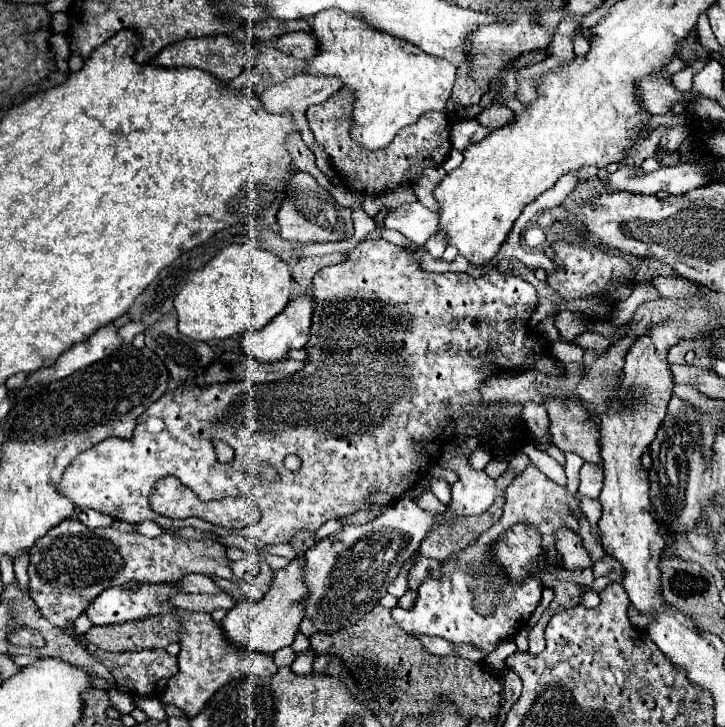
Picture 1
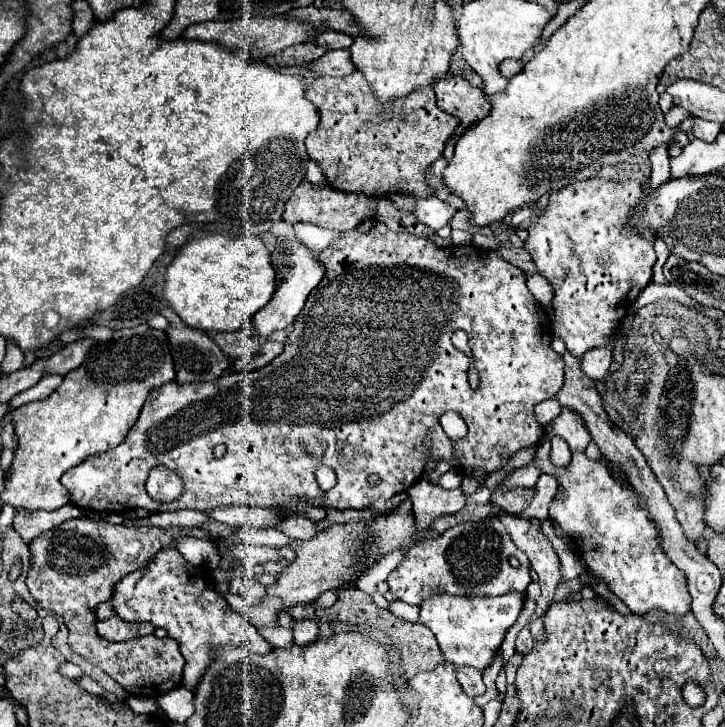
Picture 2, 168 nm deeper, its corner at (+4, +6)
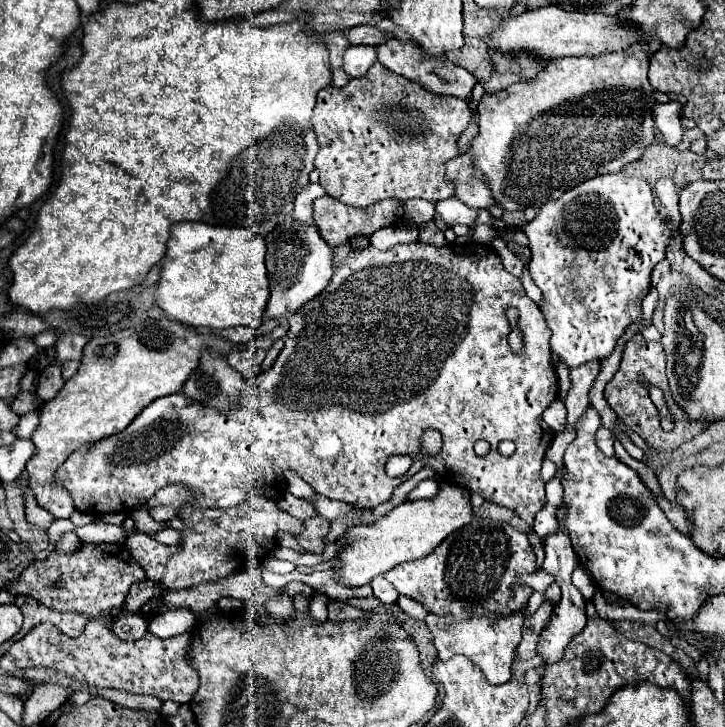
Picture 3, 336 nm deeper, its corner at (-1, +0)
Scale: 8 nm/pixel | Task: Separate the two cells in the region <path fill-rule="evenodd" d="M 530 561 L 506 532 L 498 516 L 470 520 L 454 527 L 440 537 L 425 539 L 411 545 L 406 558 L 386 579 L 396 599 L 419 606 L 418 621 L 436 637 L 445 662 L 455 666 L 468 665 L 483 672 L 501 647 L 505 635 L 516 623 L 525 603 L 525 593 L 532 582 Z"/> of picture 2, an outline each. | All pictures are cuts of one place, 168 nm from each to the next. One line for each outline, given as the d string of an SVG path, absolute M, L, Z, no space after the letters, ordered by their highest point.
M498 516L470 520L440 537L411 545L406 558L386 579L396 599L420 606L427 594L448 593L458 596L501 596L519 591L525 594L532 582L530 561L506 532Z
M519 591L501 596L458 596L448 593L427 594L419 606L418 621L436 637L445 662L468 665L483 672L501 647L505 635L516 623L525 594Z

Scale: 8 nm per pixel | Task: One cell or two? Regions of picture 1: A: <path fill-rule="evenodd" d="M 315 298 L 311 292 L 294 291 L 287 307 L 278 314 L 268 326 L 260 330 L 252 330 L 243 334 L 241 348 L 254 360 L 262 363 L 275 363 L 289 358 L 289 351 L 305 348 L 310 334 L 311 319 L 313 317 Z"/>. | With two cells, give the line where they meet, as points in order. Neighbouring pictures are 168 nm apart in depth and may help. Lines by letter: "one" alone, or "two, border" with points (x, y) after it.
A: one

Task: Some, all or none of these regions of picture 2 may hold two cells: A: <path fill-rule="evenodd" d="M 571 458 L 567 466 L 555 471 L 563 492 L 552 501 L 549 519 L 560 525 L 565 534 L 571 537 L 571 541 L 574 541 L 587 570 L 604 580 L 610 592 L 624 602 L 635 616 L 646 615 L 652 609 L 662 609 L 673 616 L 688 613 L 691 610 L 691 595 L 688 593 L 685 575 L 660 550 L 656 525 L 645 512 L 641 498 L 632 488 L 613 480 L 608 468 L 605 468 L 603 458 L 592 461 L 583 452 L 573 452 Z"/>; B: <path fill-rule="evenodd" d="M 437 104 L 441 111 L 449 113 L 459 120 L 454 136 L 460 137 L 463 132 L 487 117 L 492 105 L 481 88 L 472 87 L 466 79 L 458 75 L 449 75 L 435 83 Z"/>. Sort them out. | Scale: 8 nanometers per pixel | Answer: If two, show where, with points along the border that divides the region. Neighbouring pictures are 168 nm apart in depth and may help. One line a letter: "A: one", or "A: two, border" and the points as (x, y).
A: one
B: one

